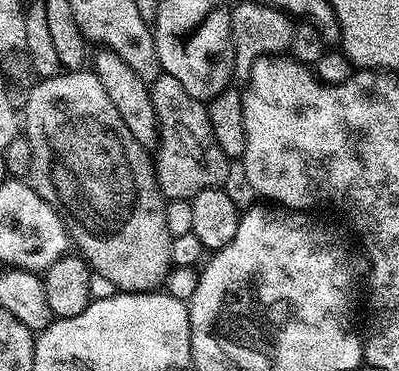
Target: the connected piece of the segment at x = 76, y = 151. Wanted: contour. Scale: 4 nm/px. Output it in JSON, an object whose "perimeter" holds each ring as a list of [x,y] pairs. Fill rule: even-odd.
{"perimeter":[[[91,71],[42,77],[29,93],[23,109],[23,136],[31,143],[31,171],[27,181],[65,220],[72,242],[90,270],[104,275],[122,293],[148,293],[164,282],[173,260],[172,235],[167,231],[166,198],[157,182],[150,150],[131,135],[127,123],[107,99],[103,83]]]}

